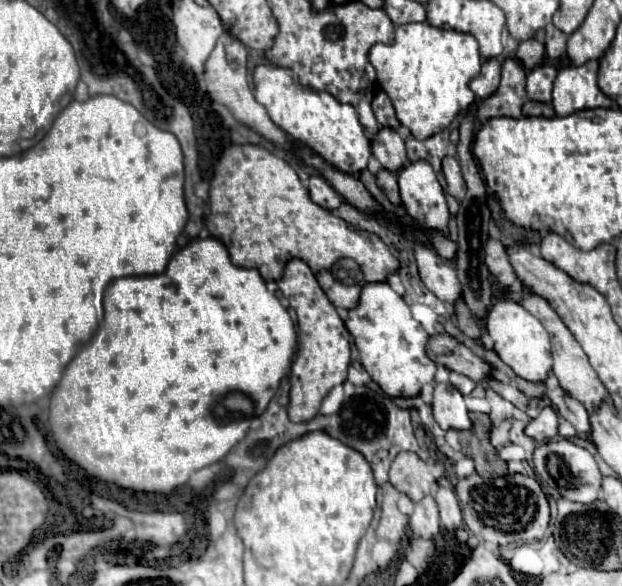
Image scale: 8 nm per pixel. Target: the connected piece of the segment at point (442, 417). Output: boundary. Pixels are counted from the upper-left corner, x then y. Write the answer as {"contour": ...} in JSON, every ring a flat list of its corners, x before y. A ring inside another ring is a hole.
{"contour":[[437,383,433,393,433,415,443,431,471,429,469,409,463,395,451,383]]}

